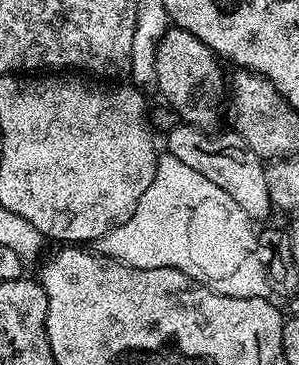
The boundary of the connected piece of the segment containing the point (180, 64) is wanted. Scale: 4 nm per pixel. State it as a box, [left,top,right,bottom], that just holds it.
[156,27,229,131]

